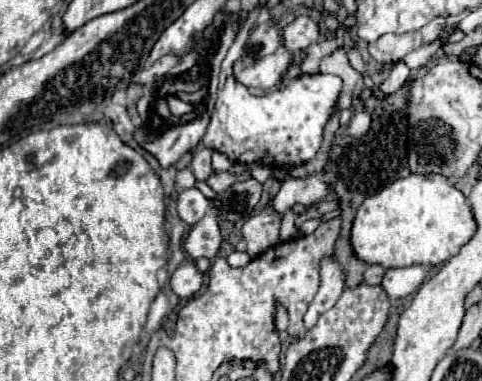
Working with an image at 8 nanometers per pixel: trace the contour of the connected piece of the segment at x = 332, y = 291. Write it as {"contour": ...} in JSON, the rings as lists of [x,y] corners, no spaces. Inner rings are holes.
{"contour":[[[321,260],[321,288],[315,294],[307,314],[305,314],[305,326],[313,328],[317,318],[331,310],[337,298],[341,296],[345,288],[345,274],[341,274],[341,266],[337,266],[335,260]]]}

